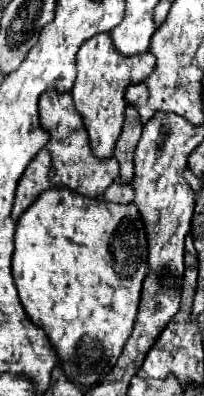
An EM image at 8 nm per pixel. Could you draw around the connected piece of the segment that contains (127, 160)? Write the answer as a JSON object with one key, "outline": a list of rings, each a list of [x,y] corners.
{"outline":[[[127,108],[125,124],[123,124],[121,136],[115,144],[115,154],[113,154],[121,166],[121,174],[119,174],[121,184],[129,184],[133,178],[133,154],[135,154],[137,142],[141,138],[141,130],[143,130],[143,126],[139,120],[139,114],[135,112],[135,108]]]}

